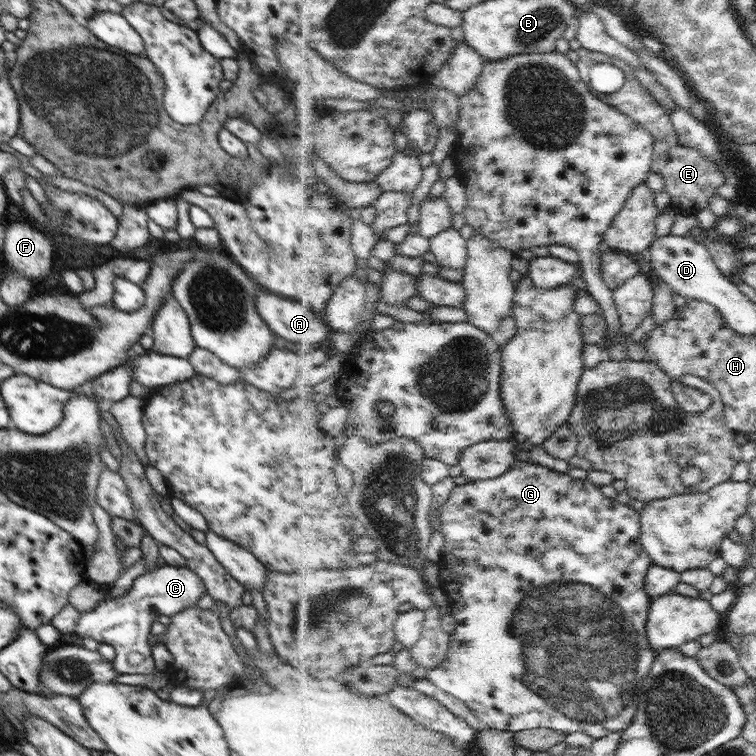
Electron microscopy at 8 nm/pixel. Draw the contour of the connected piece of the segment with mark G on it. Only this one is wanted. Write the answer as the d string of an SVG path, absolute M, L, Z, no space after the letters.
M518 458L514 467L503 476L488 480L471 481L456 486L450 498L440 508L443 522L442 532L446 546L440 561L442 587L450 603L452 616L458 621L452 634L450 651L442 665L428 670L435 686L446 690L456 700L463 700L482 720L485 728L496 728L512 732L546 727L568 734L584 731L594 739L608 737L614 731L629 729L641 708L642 683L652 672L659 655L650 643L648 626L653 606L652 595L646 588L650 569L655 565L653 556L642 541L642 513L634 504L623 504L615 498L608 498L602 488L591 479L574 480L566 472L552 470L528 460Z

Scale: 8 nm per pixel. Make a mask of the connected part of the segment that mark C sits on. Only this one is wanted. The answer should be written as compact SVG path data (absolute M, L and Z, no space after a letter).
M163 565L154 571L146 570L124 595L115 599L104 598L90 612L81 613L74 631L81 637L88 635L113 646L117 652L113 667L119 674L151 674L157 670L148 643L152 623L158 620L158 616L171 617L196 605L206 592L202 579L186 566Z

